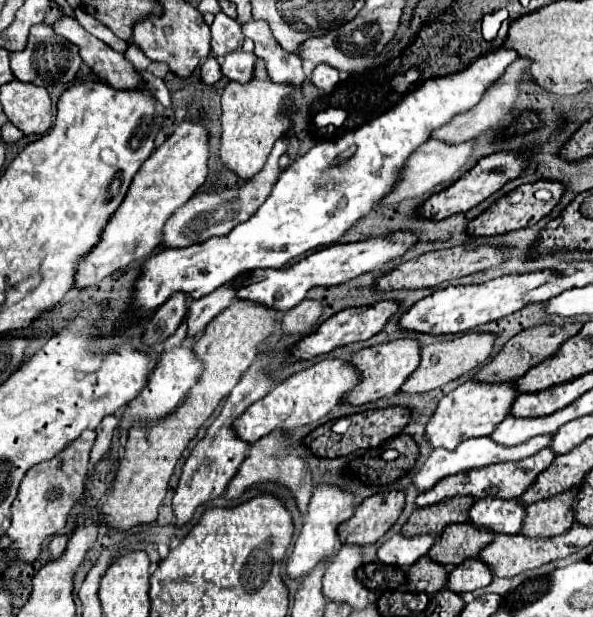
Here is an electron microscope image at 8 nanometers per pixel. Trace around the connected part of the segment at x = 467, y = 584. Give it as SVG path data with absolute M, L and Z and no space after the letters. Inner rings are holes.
M470 558L470 560L464 560L460 566L450 570L446 588L456 592L456 594L464 594L464 592L472 592L472 590L478 590L482 586L488 586L490 582L492 582L490 568L484 562Z

